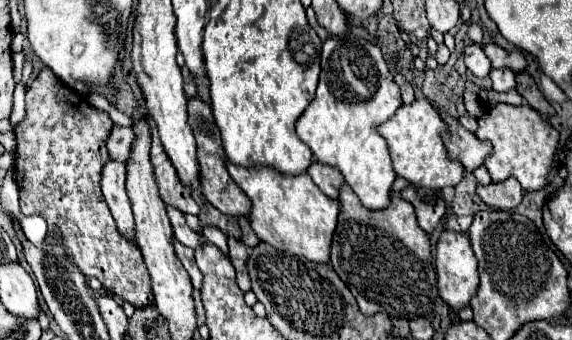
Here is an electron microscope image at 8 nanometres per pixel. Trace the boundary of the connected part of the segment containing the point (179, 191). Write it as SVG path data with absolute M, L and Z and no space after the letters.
M148 116L146 120L148 120L148 124L150 124L150 134L152 134L150 160L152 160L152 166L154 166L154 178L156 178L158 190L160 190L160 194L162 194L162 200L164 200L164 202L170 202L170 206L182 210L184 214L198 214L198 212L200 212L200 206L198 206L196 200L192 198L190 188L186 188L186 186L180 182L174 164L172 164L170 158L166 156L166 152L164 152L164 148L162 148L162 142L160 142L160 138L158 138L158 132L156 132L156 124L152 122L150 116Z

